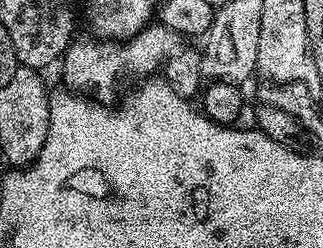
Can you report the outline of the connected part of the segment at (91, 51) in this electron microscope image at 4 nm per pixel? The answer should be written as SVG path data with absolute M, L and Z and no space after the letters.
M158 22L148 24L130 40L116 42L110 38L79 39L72 39L71 45L61 57L63 80L67 83L64 85L68 89L94 94L99 98L103 98L106 92L113 91L115 84L122 80L139 82L144 78L154 77L181 48L181 36Z

